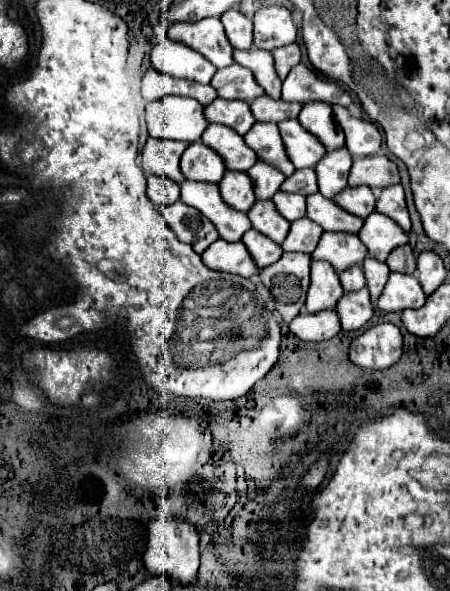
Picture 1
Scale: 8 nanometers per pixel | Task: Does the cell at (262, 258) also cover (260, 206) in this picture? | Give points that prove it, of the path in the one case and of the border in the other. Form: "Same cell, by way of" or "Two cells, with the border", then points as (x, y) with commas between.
Two cells, with the border (252, 228), (282, 245)

